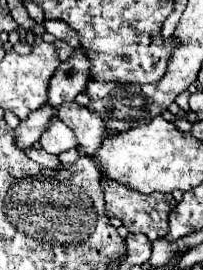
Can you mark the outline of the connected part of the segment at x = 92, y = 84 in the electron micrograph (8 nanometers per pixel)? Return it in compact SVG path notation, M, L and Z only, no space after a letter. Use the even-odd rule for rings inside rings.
M89 80L87 86L85 86L85 92L87 92L87 96L89 96L91 100L99 100L99 98L107 96L109 90L111 90L109 84L101 84L101 82L95 82L95 80Z

